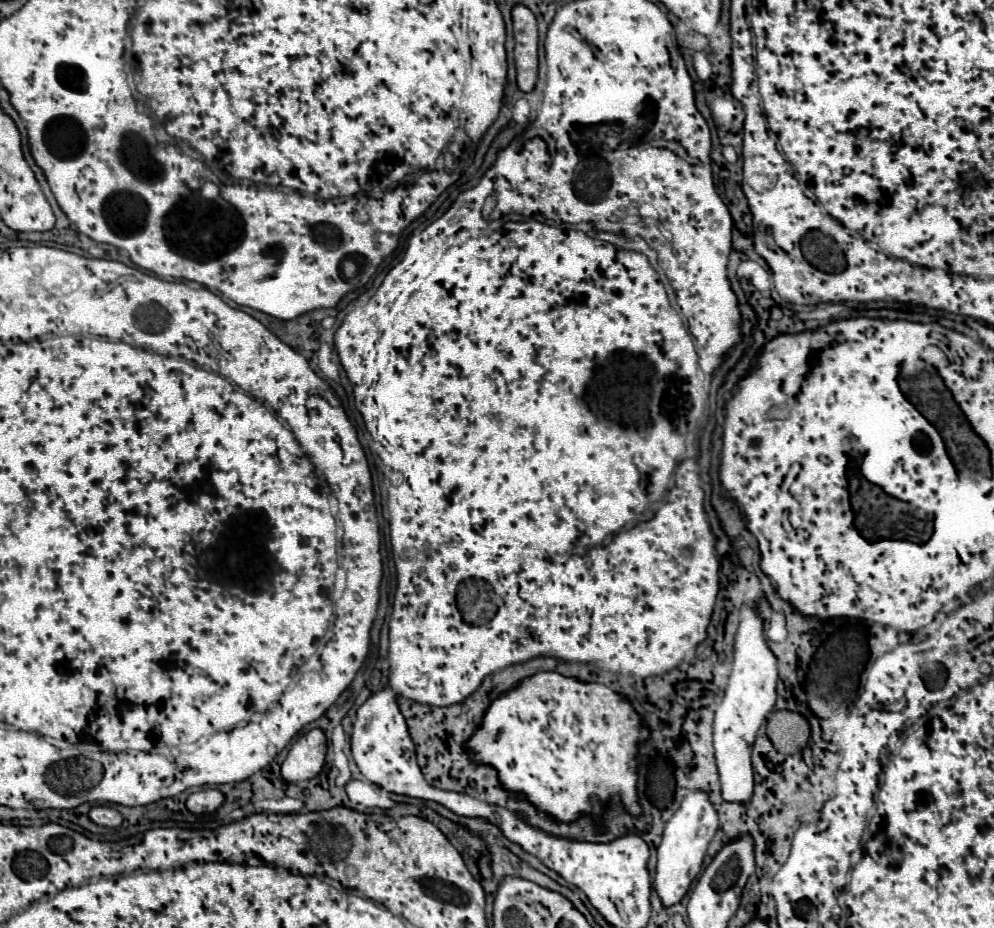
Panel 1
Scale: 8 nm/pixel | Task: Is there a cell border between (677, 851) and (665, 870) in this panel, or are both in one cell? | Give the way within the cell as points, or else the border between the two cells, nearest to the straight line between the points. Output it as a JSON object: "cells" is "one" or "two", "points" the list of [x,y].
{"cells":"one","points":[[672,861]]}

